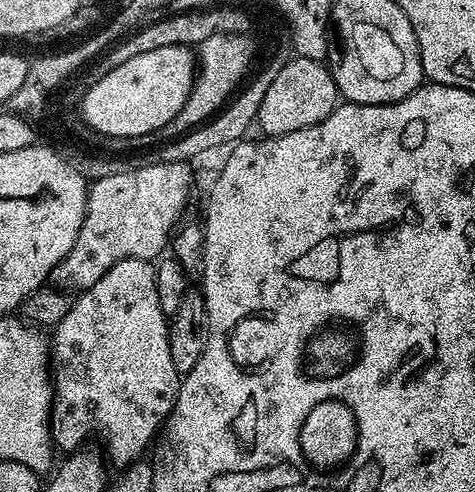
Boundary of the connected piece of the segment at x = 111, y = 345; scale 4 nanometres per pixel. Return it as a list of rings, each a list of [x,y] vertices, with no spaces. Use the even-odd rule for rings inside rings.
[[[130,258],[113,264],[113,268],[109,268],[109,272],[105,272],[105,276],[101,276],[101,280],[97,280],[97,284],[93,284],[93,288],[82,291],[72,301],[69,312],[65,312],[63,319],[53,327],[53,333],[49,338],[50,369],[53,371],[54,383],[54,406],[51,409],[50,428],[54,445],[60,451],[61,449],[63,449],[63,452],[77,450],[88,440],[94,439],[91,437],[96,434],[100,438],[96,439],[105,447],[106,457],[112,467],[126,468],[132,462],[140,461],[144,457],[143,449],[147,445],[148,449],[156,441],[157,435],[160,433],[161,427],[166,423],[167,417],[171,415],[171,410],[175,407],[175,401],[179,395],[181,376],[177,372],[177,368],[173,368],[173,356],[169,356],[168,329],[169,318],[162,314],[161,303],[158,300],[156,267],[148,260]]]

